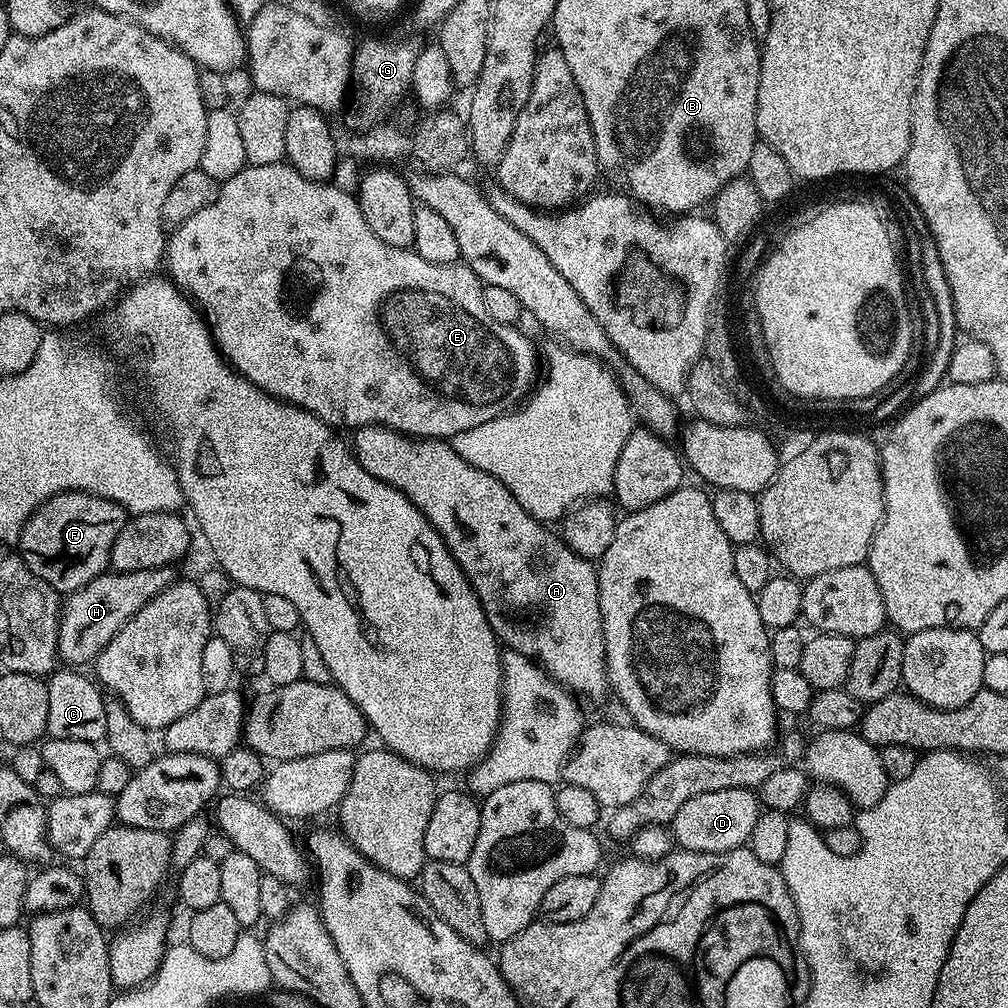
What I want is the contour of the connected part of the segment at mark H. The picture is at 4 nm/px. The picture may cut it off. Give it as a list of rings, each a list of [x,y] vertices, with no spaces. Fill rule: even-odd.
[[[175,567],[151,568],[150,570],[134,570],[133,572],[117,572],[109,570],[98,578],[86,582],[77,592],[71,593],[63,601],[60,609],[60,629],[58,630],[58,656],[68,666],[91,665],[118,634],[118,630],[146,602],[158,598],[162,590],[166,590],[171,584],[176,583],[178,573]]]

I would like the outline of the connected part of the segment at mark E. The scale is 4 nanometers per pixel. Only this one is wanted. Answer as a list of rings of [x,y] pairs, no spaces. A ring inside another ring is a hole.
[[[287,162],[264,166],[246,166],[238,174],[234,174],[234,178],[221,183],[218,198],[214,202],[210,202],[210,206],[198,210],[198,214],[186,218],[186,222],[177,224],[171,229],[170,235],[166,240],[166,268],[168,264],[169,272],[167,272],[167,275],[172,283],[181,292],[191,297],[196,307],[200,309],[204,319],[208,321],[208,327],[212,330],[212,339],[216,341],[217,347],[220,349],[224,359],[241,376],[245,376],[250,382],[254,382],[254,386],[258,386],[264,392],[268,392],[274,397],[285,400],[287,404],[293,404],[296,408],[305,408],[308,412],[314,413],[319,420],[323,420],[325,424],[331,424],[333,429],[336,430],[341,430],[340,428],[344,427],[348,427],[349,430],[355,430],[357,428],[365,428],[368,424],[378,424],[381,428],[392,428],[396,432],[403,432],[413,438],[451,438],[457,436],[462,430],[470,430],[474,426],[482,426],[482,422],[490,422],[494,418],[498,418],[504,415],[505,412],[510,412],[513,408],[517,407],[531,393],[534,385],[537,383],[538,368],[536,372],[536,356],[538,360],[538,348],[536,352],[535,346],[519,332],[521,329],[517,325],[494,322],[494,318],[490,318],[490,313],[486,311],[486,306],[482,303],[482,294],[480,293],[482,282],[467,266],[463,263],[438,266],[434,262],[426,262],[426,258],[419,256],[412,248],[386,246],[386,242],[382,242],[382,238],[378,238],[378,234],[374,234],[374,230],[370,230],[370,226],[366,226],[366,218],[362,218],[359,199],[353,193],[351,196],[350,193],[343,192],[342,189],[335,188],[334,185],[335,183],[332,182],[321,182],[306,178],[302,174],[298,174],[298,170]]]

